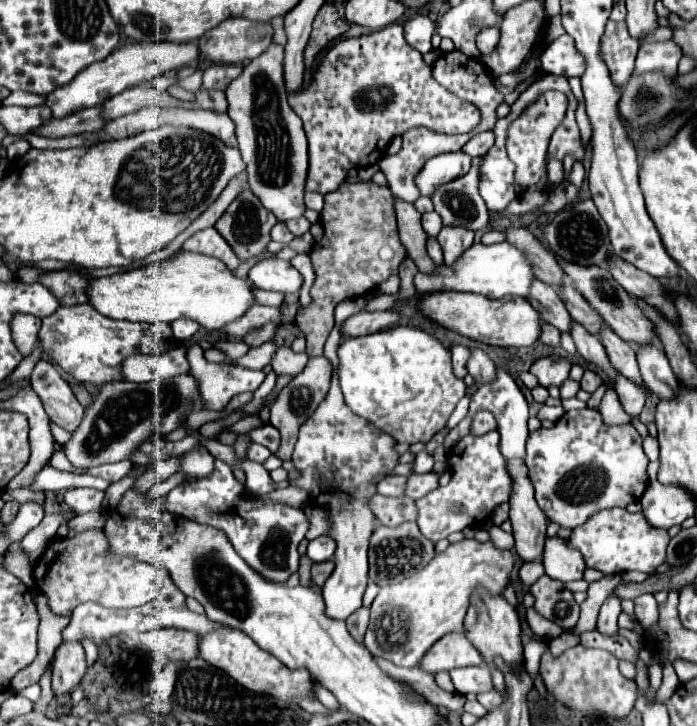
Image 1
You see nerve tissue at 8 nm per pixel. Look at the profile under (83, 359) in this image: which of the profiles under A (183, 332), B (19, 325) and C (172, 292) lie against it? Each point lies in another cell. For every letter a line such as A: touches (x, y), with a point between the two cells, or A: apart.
A: touches (173, 335)
B: touches (40, 327)
C: touches (125, 319)

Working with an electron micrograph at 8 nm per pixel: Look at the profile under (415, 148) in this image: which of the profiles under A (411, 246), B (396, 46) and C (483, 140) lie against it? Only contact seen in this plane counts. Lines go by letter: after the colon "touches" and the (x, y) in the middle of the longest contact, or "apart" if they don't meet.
A: touches (403, 199)
B: touches (435, 131)
C: touches (466, 141)

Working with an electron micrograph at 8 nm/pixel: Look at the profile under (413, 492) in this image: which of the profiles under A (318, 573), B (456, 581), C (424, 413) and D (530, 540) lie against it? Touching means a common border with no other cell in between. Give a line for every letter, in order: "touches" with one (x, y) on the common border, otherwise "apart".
A: apart
B: apart
C: apart
D: apart

